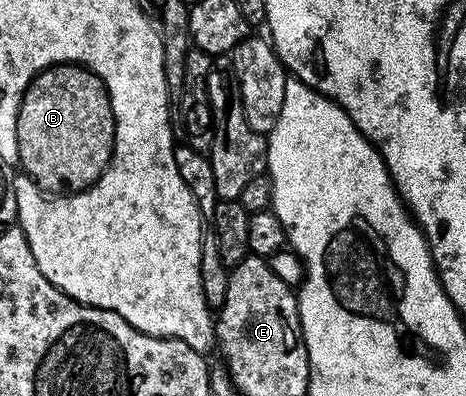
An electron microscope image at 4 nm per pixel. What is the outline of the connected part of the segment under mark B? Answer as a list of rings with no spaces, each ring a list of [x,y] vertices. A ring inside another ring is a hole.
[[[74,62],[41,71],[23,93],[17,116],[17,152],[18,165],[27,173],[24,175],[48,195],[78,194],[92,186],[106,172],[115,153],[115,117],[103,81],[86,66],[77,66]]]

